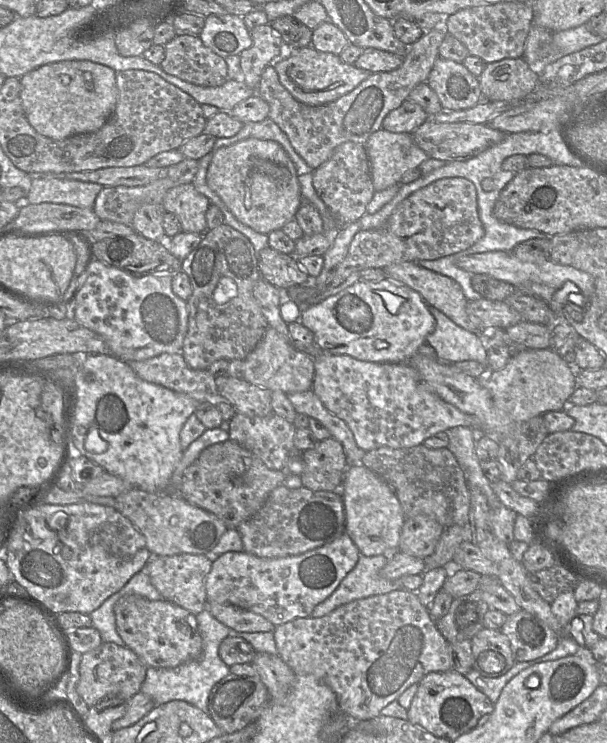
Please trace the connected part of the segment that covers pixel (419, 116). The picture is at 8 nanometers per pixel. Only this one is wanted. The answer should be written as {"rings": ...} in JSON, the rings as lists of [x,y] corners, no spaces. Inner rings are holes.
{"rings":[[[407,98],[398,108],[390,111],[382,122],[382,129],[393,133],[411,133],[429,118],[417,103]]]}

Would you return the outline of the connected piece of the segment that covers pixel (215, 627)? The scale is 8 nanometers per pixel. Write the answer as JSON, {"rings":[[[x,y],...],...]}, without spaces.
{"rings":[[[207,609],[196,614],[198,630],[202,637],[201,654],[172,668],[147,667],[141,691],[150,696],[156,705],[172,700],[184,700],[208,713],[208,698],[213,686],[230,674],[228,666],[219,656],[219,646],[229,636],[230,628],[217,620]]]}

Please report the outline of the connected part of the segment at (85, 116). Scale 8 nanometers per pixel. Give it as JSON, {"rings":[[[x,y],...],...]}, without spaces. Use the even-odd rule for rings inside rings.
{"rings":[[[91,61],[46,64],[23,75],[20,83],[28,122],[39,134],[54,140],[98,131],[109,121],[118,101],[116,72]]]}

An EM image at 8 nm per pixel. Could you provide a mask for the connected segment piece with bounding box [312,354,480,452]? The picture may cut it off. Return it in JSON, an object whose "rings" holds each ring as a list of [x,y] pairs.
{"rings":[[[325,354],[315,359],[312,389],[323,405],[345,421],[364,451],[382,446],[409,448],[443,431],[465,426],[480,433],[480,421],[430,391],[407,363],[375,363],[350,355]]]}

